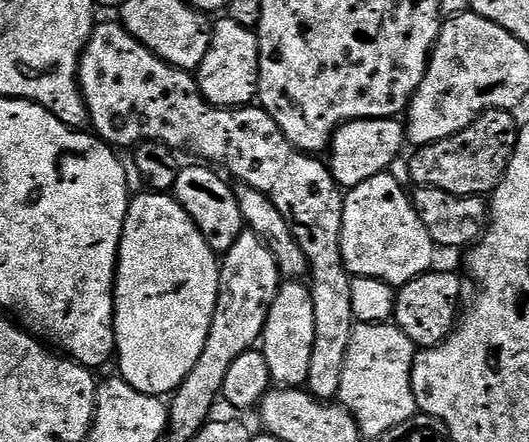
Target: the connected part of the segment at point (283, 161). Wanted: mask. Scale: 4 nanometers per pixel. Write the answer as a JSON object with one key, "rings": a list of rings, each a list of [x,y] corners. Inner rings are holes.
{"rings":[[[100,20],[96,24],[89,43],[83,48],[78,78],[83,101],[87,104],[90,128],[100,141],[106,141],[108,145],[123,151],[140,145],[142,141],[160,141],[176,151],[192,149],[199,156],[196,158],[220,170],[228,169],[223,171],[230,174],[238,184],[261,191],[261,195],[265,195],[271,200],[273,207],[281,211],[285,223],[289,223],[289,231],[293,231],[293,239],[297,239],[301,251],[305,251],[309,288],[313,299],[315,334],[305,389],[312,397],[318,397],[324,403],[334,402],[339,396],[341,371],[345,355],[349,351],[349,339],[357,322],[353,315],[352,276],[347,272],[341,255],[341,223],[345,193],[333,179],[330,168],[324,162],[322,165],[318,156],[302,153],[297,147],[293,147],[293,143],[285,139],[281,127],[273,123],[273,119],[263,108],[220,109],[217,105],[207,104],[203,92],[199,89],[198,80],[188,70],[173,67],[157,55],[153,55],[153,51],[149,51],[149,47],[133,39],[133,35],[129,35],[127,28],[118,20]]]}

